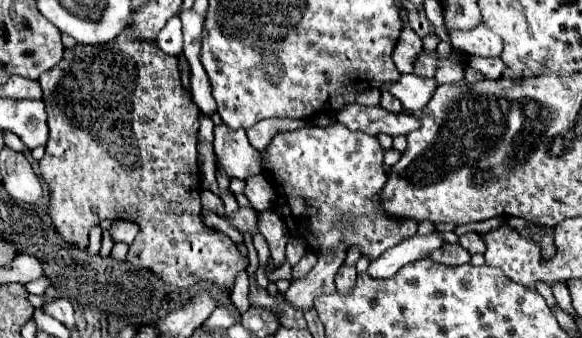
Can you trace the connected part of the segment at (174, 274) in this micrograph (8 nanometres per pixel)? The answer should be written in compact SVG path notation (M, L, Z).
M122 32L116 40L108 42L108 44L100 44L100 46L84 46L78 44L72 50L64 50L64 58L60 60L60 64L56 64L56 68L44 72L40 76L40 86L44 90L44 104L46 104L46 112L48 112L48 128L50 128L50 138L46 144L46 154L40 160L40 172L50 188L50 216L56 224L56 230L60 234L64 234L64 238L72 244L78 244L80 248L88 246L88 228L104 218L120 218L120 220L132 220L140 226L140 234L134 238L132 248L128 250L128 260L136 266L142 268L150 268L154 270L160 278L164 278L168 284L174 284L178 288L188 288L192 284L196 284L198 280L210 280L218 286L226 286L230 288L234 284L234 278L240 270L244 270L248 266L248 260L240 256L236 244L222 232L210 230L204 226L202 218L200 218L200 192L198 192L198 150L196 150L196 134L198 134L198 114L200 110L196 108L196 104L190 100L190 94L184 90L182 82L180 82L180 70L178 70L178 58L176 56L168 56L164 54L154 42L134 42L128 40L126 32Z

